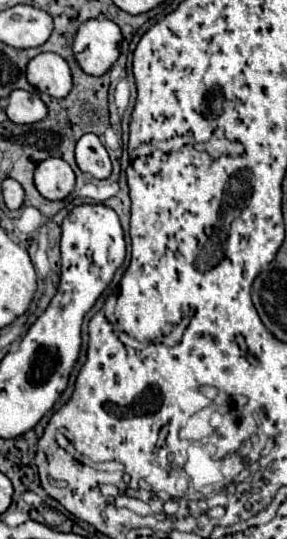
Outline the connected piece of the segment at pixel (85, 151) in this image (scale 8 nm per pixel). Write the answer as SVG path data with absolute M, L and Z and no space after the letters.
M84 134L76 144L76 164L94 178L108 178L112 172L110 156L96 134Z

